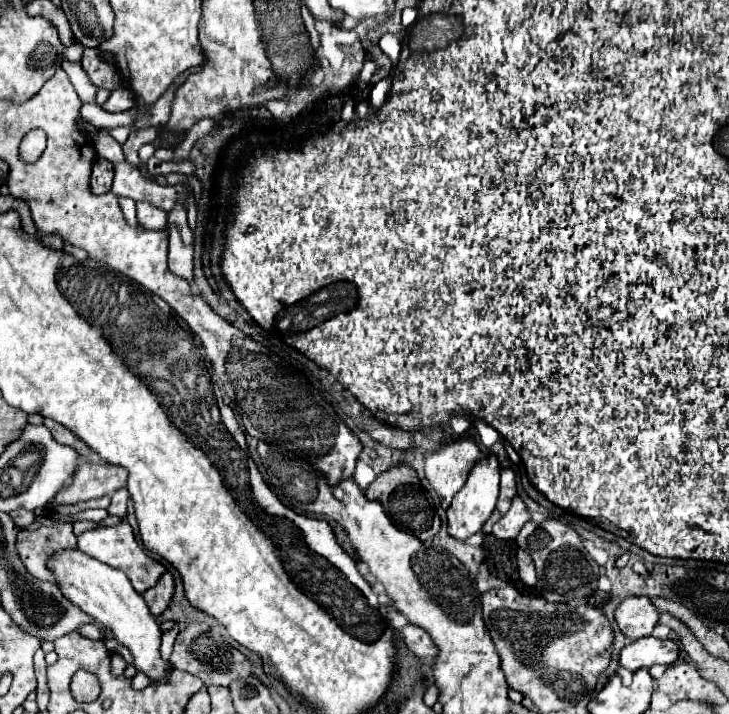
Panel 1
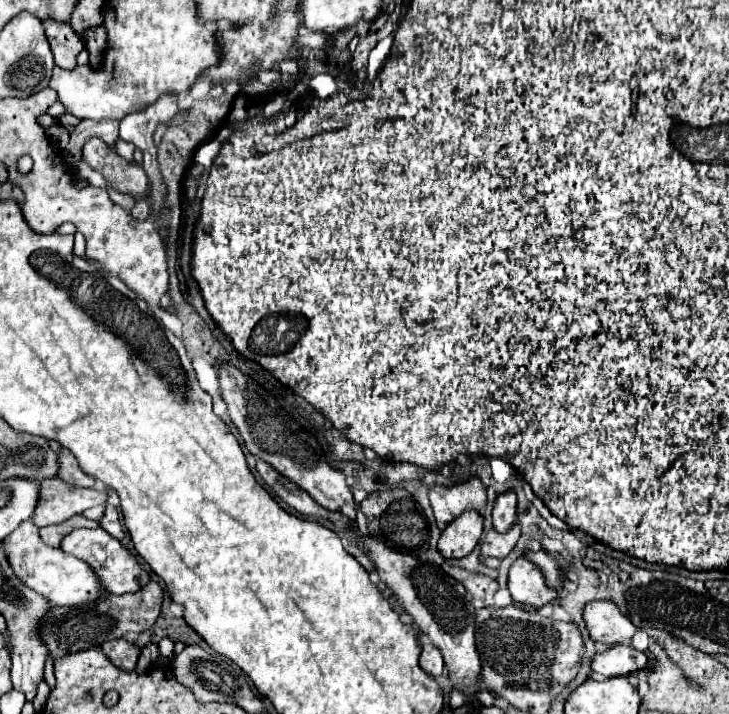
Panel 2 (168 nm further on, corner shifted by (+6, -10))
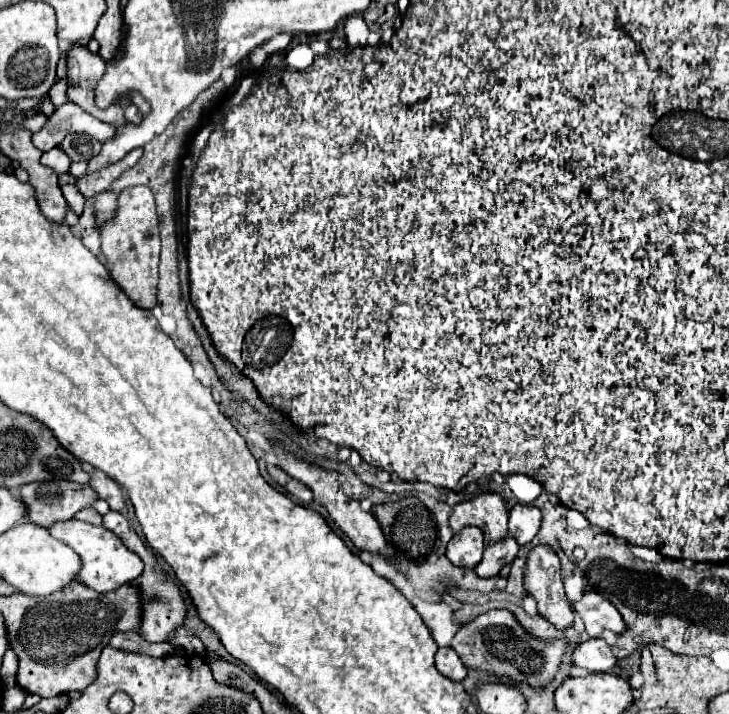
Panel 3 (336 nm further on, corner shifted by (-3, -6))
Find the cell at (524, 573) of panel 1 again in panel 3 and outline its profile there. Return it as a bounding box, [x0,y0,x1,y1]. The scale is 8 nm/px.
[525,545,573,631]

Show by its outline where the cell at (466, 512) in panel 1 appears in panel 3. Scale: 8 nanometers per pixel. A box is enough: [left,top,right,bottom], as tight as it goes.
[447,527,483,569]

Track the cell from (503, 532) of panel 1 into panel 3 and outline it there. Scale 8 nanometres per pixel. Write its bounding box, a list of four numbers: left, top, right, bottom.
[475,537,519,577]

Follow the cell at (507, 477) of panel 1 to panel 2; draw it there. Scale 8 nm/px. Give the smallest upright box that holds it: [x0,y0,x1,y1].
[492,489,516,533]

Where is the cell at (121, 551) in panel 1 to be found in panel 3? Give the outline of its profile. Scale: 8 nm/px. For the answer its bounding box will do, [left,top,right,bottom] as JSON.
[49,519,143,593]

